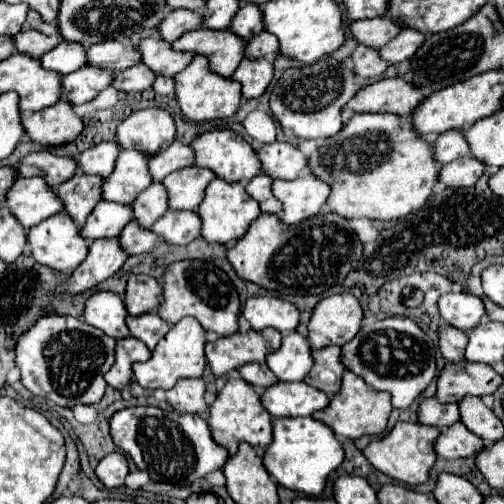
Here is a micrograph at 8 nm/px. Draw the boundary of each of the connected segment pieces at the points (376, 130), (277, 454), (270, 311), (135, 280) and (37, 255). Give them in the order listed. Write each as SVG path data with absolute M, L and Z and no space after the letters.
M354 114L354 116L342 126L342 130L340 130L336 136L326 138L324 144L318 148L318 152L310 154L310 158L308 158L308 168L310 168L310 172L312 172L316 178L320 178L320 180L328 182L328 186L332 186L332 194L328 196L328 208L330 208L330 212L340 214L340 216L346 218L346 220L352 220L352 218L370 218L372 222L376 222L374 226L376 226L380 232L382 232L382 220L396 221L398 218L404 218L404 216L416 212L418 208L422 208L422 206L426 204L426 200L430 198L430 194L432 194L432 186L438 182L438 166L436 166L436 160L434 160L434 156L432 156L432 146L426 144L426 142L412 130L412 124L410 124L408 118L400 118L400 116L394 116L394 114Z
M310 416L274 420L274 440L266 448L264 466L278 484L306 496L320 496L326 488L328 476L342 464L342 460L342 444L336 440L332 430L324 426L324 422L318 422Z
M252 296L246 300L242 310L244 318L250 322L252 330L274 328L282 334L288 334L300 324L300 310L276 296Z
M138 274L130 276L126 288L126 310L130 316L142 316L158 310L162 302L162 286L156 278Z
M60 212L28 232L32 258L42 266L58 272L74 270L88 254L88 240L84 240L74 220Z

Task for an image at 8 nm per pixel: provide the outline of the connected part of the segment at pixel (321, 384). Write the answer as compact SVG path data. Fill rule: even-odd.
M328 346L322 350L314 350L314 368L306 376L306 384L322 390L328 396L336 396L340 392L340 378L346 370L340 356L340 346Z

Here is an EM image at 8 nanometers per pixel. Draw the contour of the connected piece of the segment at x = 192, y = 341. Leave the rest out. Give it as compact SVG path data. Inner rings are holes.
M182 318L158 342L158 346L152 352L152 358L148 362L134 364L134 378L136 378L136 382L142 388L150 388L150 390L156 390L156 388L170 390L180 378L200 378L204 368L206 368L204 344L206 344L206 332L200 326L200 322L196 322L196 318Z

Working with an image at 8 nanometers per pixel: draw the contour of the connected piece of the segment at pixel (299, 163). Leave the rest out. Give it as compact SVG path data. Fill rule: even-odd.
M272 142L256 150L262 172L274 180L294 180L306 168L306 156L286 142Z

